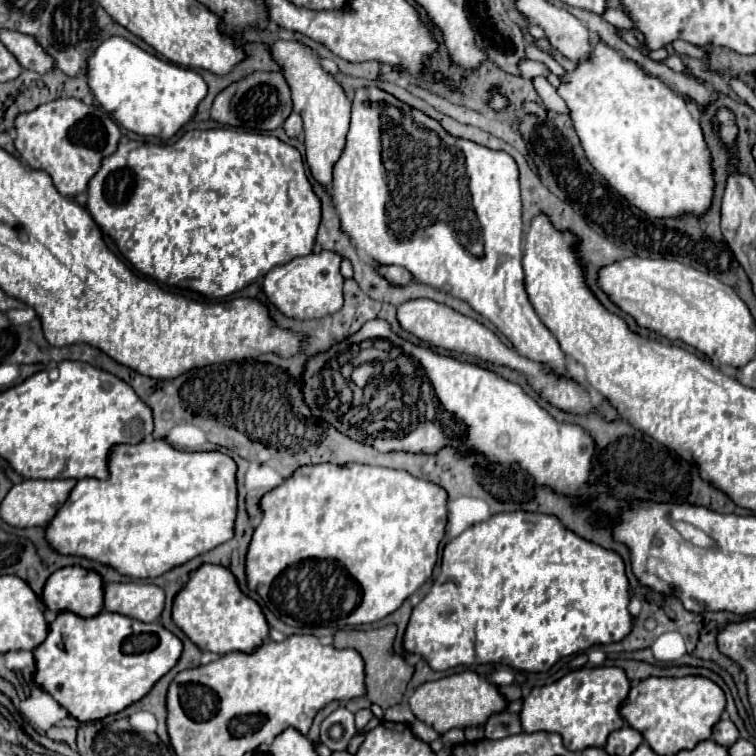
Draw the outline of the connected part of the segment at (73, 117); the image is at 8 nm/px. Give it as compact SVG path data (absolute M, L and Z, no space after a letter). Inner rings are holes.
M55 99L33 111L19 113L15 119L15 149L21 159L33 169L47 171L55 189L65 197L87 189L101 159L115 153L119 137L121 131L107 111L95 105L85 105L81 99Z

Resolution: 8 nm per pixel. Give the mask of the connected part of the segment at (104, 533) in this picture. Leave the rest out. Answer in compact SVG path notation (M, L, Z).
M161 439L137 445L113 445L109 451L109 479L79 479L67 501L45 525L45 539L61 555L87 557L113 567L121 575L135 579L159 577L233 537L237 513L235 471L235 461L219 451L177 451Z

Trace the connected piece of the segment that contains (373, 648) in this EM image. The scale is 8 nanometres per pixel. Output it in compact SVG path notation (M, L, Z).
M387 625L381 629L369 629L369 631L343 629L343 631L335 633L333 647L353 647L355 651L361 653L361 657L365 661L365 695L351 699L351 701L357 701L357 711L369 709L373 703L385 711L393 705L399 705L405 695L405 687L413 675L413 667L407 665L401 655L393 653L395 633L397 633L395 625Z

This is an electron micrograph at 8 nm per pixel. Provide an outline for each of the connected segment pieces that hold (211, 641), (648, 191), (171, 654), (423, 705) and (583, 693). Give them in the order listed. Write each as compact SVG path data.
M209 563L193 571L187 585L175 595L171 619L199 649L217 655L225 655L231 651L251 653L269 635L269 625L261 607L239 591L233 573L229 573L229 569L221 565Z
M597 43L593 47L593 57L581 61L567 79L561 79L557 91L571 111L573 125L591 165L631 205L655 219L677 219L683 215L701 217L711 207L715 195L715 171L701 125L687 111L683 97L669 89L659 77L643 73L637 63L625 59L619 51L605 43Z
M101 611L95 617L77 617L75 613L59 613L53 623L49 623L47 639L33 651L35 655L35 671L33 681L37 687L47 691L61 707L69 711L69 715L81 723L103 719L107 715L115 715L139 701L149 689L177 663L181 657L183 643L171 631L161 627L159 623L143 623L129 621L129 617L117 617L117 613Z
M473 671L453 673L449 677L423 683L409 697L409 707L415 713L415 717L419 721L431 725L439 735L445 735L453 727L463 729L463 727L473 727L473 725L485 725L487 717L503 711L505 705L507 705L507 701L501 697L499 689L495 685L491 685L485 677L481 677Z
M583 667L567 673L559 681L535 687L523 701L519 719L525 733L553 731L563 737L569 751L583 751L589 747L603 747L607 735L623 727L619 705L629 693L629 681L619 667Z

